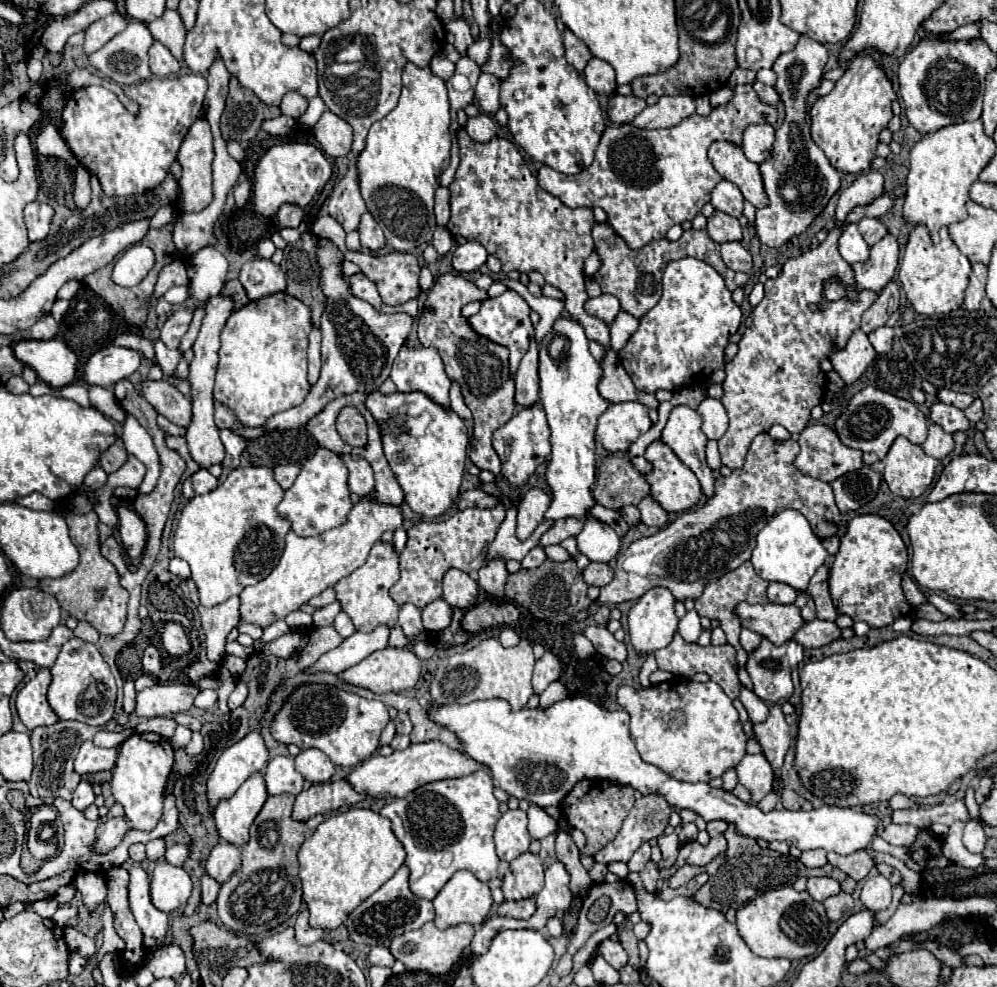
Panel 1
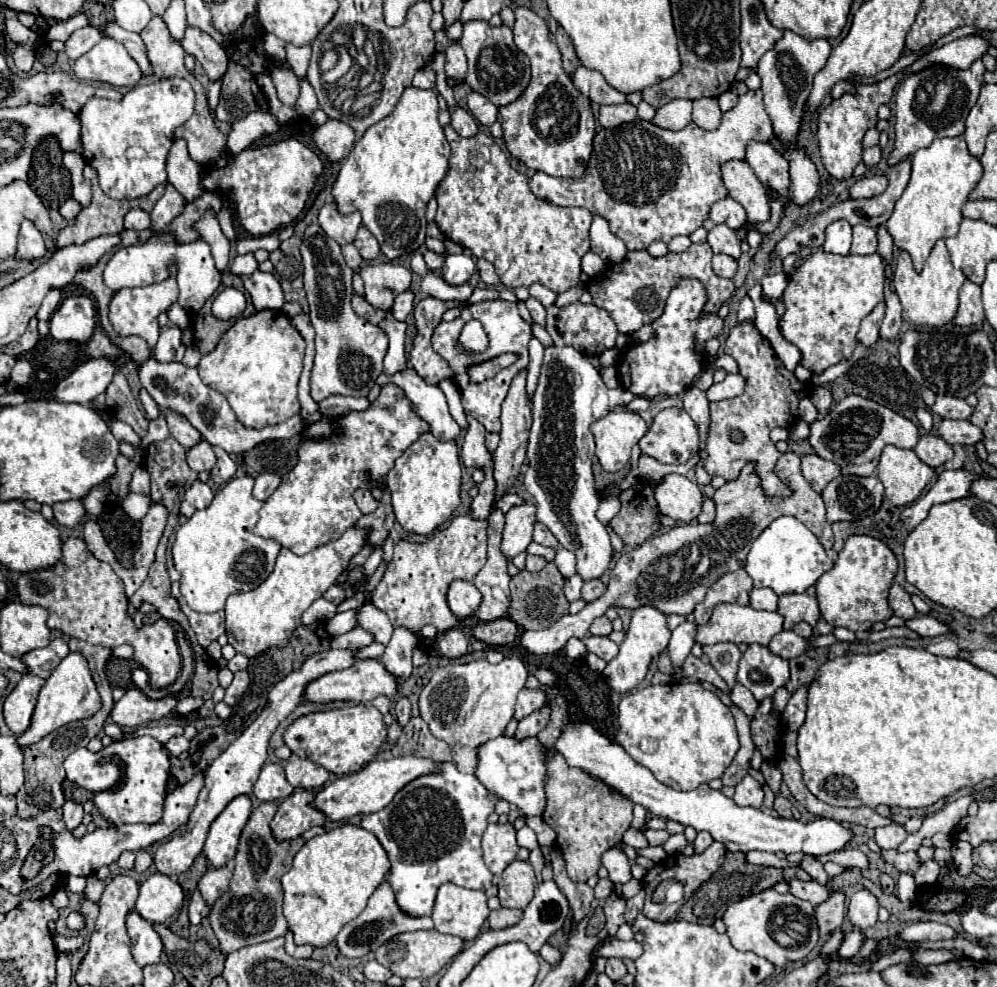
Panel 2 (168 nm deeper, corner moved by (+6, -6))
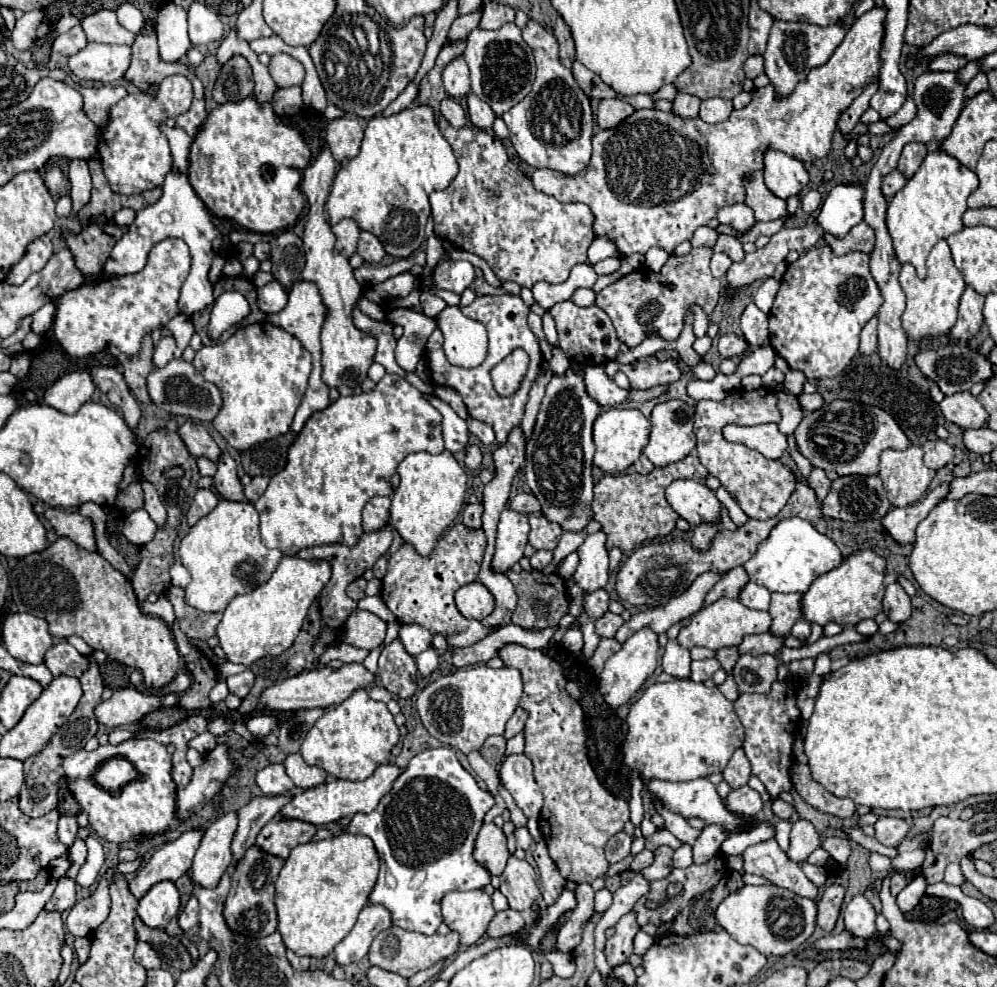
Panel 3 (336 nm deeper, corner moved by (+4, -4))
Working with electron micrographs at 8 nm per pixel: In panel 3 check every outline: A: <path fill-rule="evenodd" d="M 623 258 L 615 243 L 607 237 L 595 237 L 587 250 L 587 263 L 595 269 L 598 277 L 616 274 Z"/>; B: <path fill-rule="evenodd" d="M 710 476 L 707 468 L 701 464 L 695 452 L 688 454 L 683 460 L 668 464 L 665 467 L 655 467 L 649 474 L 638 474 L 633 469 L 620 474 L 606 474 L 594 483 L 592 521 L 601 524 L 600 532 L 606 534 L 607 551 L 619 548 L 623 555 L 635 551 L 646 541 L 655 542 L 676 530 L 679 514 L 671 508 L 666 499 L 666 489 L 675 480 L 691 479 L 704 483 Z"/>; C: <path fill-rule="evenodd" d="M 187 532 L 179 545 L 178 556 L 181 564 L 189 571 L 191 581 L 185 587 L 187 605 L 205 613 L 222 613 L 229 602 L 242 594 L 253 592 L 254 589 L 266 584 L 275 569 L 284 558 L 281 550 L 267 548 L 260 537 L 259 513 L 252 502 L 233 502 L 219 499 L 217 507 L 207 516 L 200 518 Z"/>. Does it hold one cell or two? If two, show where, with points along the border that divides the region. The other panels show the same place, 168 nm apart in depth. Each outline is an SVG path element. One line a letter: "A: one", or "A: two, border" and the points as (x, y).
A: two, border (621, 259), (613, 256), (605, 257), (592, 267)
B: one
C: one

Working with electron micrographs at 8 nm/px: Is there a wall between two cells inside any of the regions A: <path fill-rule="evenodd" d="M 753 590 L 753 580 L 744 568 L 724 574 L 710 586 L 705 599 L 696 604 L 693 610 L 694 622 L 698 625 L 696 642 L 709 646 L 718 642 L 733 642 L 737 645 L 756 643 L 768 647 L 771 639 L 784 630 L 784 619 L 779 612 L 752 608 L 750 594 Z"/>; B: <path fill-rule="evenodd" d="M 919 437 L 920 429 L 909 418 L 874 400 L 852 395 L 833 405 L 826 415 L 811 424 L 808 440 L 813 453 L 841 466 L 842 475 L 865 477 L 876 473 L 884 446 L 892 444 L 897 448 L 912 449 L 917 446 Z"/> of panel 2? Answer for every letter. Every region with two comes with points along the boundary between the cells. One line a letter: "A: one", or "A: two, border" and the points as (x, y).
A: two, border (749, 605), (721, 602), (712, 610), (710, 618), (698, 626)
B: one

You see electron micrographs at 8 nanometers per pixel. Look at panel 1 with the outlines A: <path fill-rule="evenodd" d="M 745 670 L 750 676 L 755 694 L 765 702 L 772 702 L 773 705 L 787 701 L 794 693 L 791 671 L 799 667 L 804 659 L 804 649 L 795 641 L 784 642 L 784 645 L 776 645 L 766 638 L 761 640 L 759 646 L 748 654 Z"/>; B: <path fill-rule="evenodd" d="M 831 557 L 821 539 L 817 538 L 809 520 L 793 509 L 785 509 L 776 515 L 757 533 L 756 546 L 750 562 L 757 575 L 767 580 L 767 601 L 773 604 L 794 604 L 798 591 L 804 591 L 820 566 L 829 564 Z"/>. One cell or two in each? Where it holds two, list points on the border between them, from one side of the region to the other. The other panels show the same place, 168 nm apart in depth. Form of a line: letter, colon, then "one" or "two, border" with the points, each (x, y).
A: one
B: two, border (770, 583), (772, 581), (780, 581), (790, 585), (797, 591)

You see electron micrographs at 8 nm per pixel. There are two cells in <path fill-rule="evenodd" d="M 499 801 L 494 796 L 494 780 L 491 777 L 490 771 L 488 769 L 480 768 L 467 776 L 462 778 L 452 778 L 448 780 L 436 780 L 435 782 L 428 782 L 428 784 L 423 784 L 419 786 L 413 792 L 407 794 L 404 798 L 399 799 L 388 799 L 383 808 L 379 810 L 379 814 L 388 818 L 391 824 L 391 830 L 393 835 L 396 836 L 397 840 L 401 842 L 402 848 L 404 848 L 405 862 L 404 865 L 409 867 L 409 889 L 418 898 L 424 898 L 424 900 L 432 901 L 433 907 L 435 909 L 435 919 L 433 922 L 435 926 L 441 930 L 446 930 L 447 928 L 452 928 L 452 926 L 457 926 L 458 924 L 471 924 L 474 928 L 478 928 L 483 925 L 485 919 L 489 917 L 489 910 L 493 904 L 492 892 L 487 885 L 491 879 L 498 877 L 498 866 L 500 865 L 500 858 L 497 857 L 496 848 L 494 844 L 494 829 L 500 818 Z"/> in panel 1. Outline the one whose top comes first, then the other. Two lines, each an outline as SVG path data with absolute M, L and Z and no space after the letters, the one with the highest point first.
M480 768L462 778L436 780L419 786L404 798L388 799L379 814L388 818L391 830L404 848L404 865L409 867L409 889L418 898L434 900L451 876L459 870L469 870L481 882L498 877L500 858L494 844L494 829L500 818L499 801L494 796L494 780L488 769Z
M469 870L455 872L434 900L435 926L441 930L458 924L483 925L493 904L492 892L485 882Z

